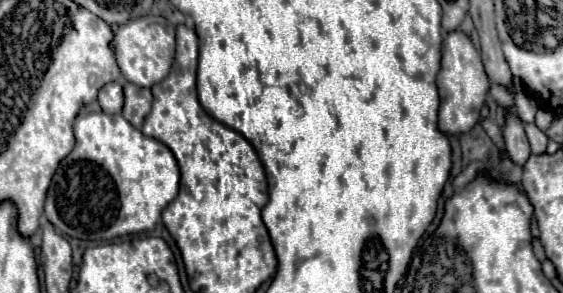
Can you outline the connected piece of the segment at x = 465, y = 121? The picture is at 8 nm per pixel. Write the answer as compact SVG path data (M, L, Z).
M462 31L448 33L442 43L442 69L438 73L438 93L440 93L440 113L438 113L438 129L446 135L462 135L468 133L480 119L480 109L486 101L486 93L490 89L490 79L486 77L480 53L470 43L470 39Z

